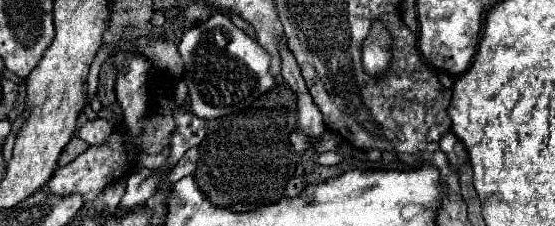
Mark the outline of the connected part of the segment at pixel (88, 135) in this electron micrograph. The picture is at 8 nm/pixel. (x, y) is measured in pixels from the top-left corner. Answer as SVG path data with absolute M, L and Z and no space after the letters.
M95 118L95 120L89 120L87 124L83 124L75 132L75 136L81 138L81 140L85 140L91 146L97 146L97 144L103 144L111 136L111 132L113 132L113 126L107 120Z

